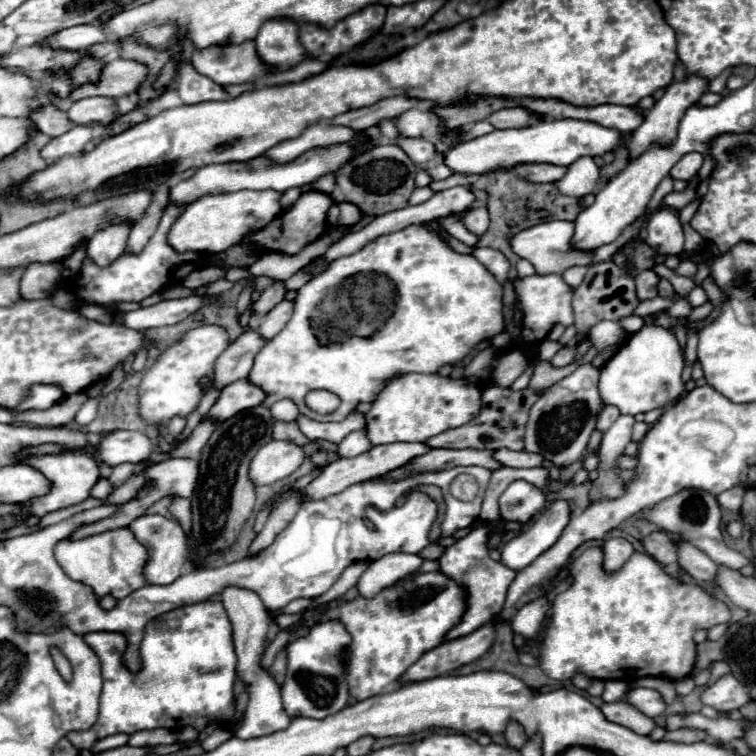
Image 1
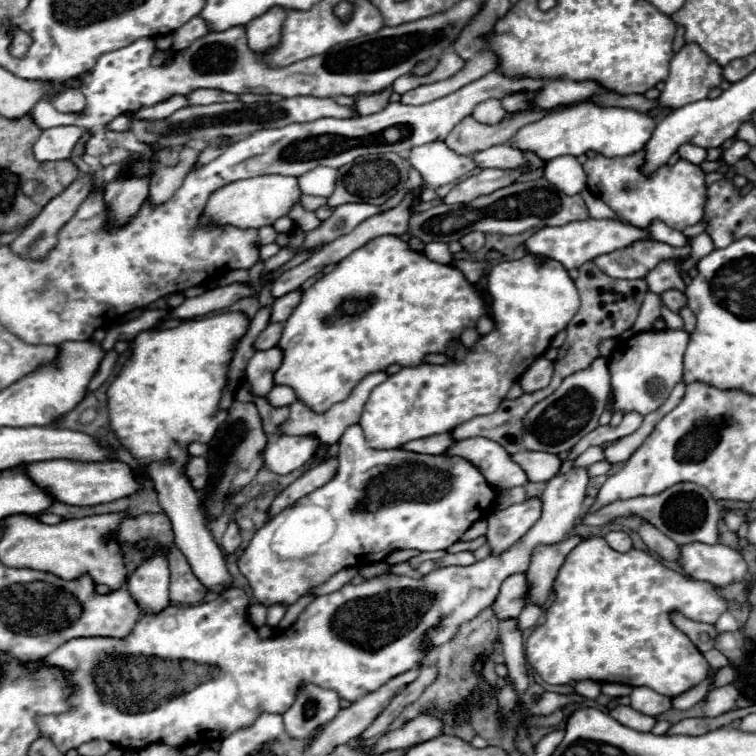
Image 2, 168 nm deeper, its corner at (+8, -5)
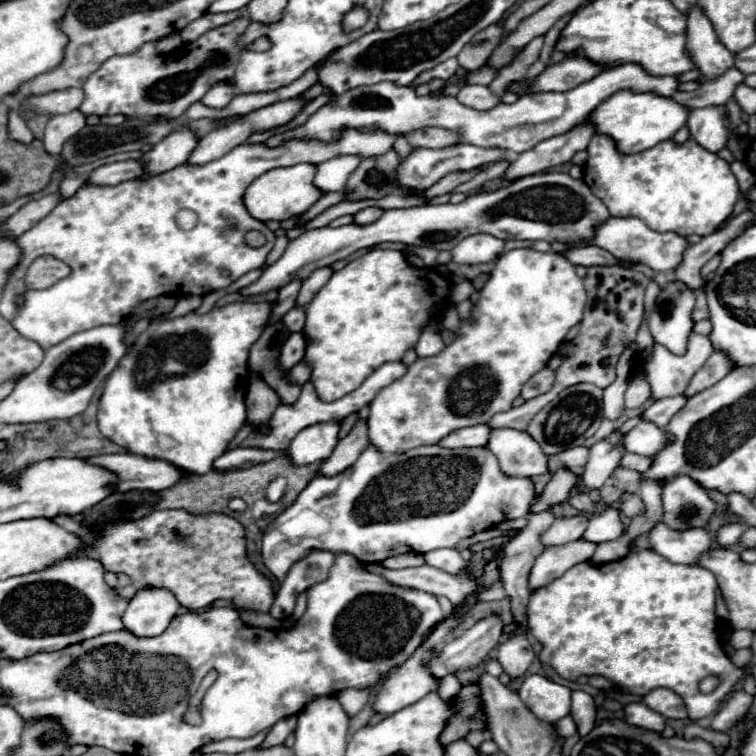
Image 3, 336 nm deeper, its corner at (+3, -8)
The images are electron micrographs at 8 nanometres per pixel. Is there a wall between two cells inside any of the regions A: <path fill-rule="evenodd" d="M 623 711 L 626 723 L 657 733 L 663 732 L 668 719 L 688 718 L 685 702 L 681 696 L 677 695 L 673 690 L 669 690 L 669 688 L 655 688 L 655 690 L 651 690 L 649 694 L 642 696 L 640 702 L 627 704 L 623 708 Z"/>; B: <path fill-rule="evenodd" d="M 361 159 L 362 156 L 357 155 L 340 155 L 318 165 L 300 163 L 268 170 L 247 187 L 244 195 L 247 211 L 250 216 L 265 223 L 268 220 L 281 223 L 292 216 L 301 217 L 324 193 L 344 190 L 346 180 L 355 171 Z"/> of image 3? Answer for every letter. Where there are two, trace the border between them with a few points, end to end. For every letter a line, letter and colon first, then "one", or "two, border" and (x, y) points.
A: two, border (641, 701), (654, 710), (667, 719)
B: two, border (317, 165), (313, 183), (323, 193)

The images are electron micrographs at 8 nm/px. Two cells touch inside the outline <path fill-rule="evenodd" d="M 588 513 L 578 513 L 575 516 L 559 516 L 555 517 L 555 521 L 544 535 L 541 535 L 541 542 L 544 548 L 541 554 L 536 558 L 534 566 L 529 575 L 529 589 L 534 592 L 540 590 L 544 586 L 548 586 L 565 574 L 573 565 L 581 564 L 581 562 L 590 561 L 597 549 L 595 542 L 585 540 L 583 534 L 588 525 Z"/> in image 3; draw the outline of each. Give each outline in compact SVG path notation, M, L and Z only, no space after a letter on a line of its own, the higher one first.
M578 513L575 516L555 517L552 526L541 535L543 546L557 547L581 539L588 525L588 515L588 513Z
M584 537L557 547L546 547L534 562L529 575L529 589L534 592L548 586L573 565L590 561L597 549L595 542Z

